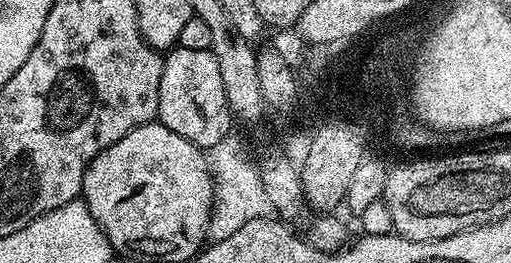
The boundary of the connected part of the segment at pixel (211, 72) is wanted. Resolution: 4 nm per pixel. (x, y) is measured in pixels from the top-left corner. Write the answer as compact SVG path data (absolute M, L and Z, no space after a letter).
M177 45L164 55L158 93L158 121L166 129L178 133L178 137L186 137L186 141L201 149L216 144L233 130L234 116L228 109L222 72L211 51L182 49Z

